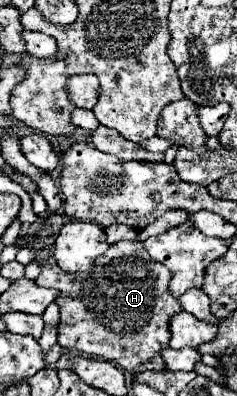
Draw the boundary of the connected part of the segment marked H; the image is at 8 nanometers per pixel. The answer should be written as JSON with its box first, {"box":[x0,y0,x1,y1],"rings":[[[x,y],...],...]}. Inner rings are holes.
{"box":[35,241,181,375],"rings":[[[117,241],[113,243],[101,257],[93,261],[93,267],[79,273],[63,273],[55,257],[49,255],[41,263],[41,275],[35,279],[41,287],[53,287],[59,291],[55,303],[59,305],[61,321],[57,325],[59,331],[59,345],[65,349],[73,349],[79,353],[87,353],[93,357],[101,357],[115,365],[121,365],[125,371],[139,375],[147,369],[163,369],[161,363],[161,349],[169,345],[169,317],[181,311],[179,301],[169,291],[171,271],[165,269],[163,263],[153,261],[141,241]]]}

